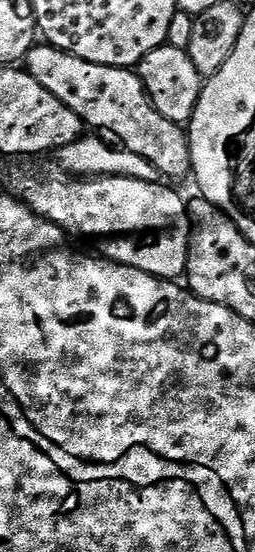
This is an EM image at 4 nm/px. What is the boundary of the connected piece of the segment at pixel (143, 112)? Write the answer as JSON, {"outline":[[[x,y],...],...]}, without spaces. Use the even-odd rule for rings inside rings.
{"outline":[[[46,42],[36,43],[30,48],[25,57],[25,70],[37,78],[49,94],[61,98],[73,114],[83,119],[88,129],[108,132],[103,133],[108,137],[116,136],[119,139],[116,141],[128,152],[141,154],[145,162],[153,162],[160,177],[171,181],[183,180],[186,176],[188,179],[192,175],[191,142],[184,125],[169,122],[169,118],[157,114],[138,71],[97,66],[97,62],[85,62],[85,58],[77,58],[72,52],[62,52]]]}

